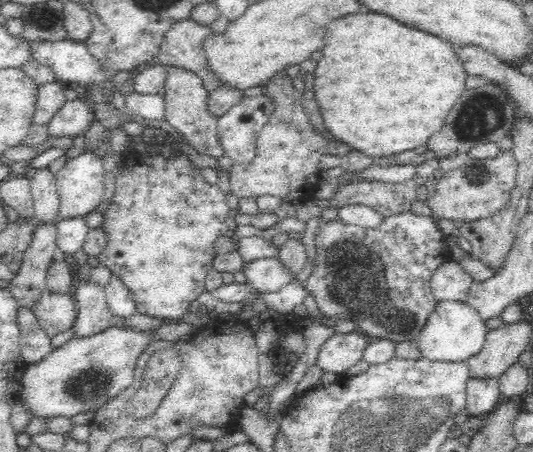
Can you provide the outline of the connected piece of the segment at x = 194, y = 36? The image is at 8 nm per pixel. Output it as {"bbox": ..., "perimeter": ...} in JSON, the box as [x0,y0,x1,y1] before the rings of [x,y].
{"bbox":[156,17,212,74],"perimeter":[[[190,17],[176,21],[166,31],[160,43],[160,55],[156,57],[156,63],[178,66],[178,68],[199,74],[200,70],[208,68],[206,56],[202,52],[202,43],[212,33],[210,26],[200,25],[192,21]]]}

